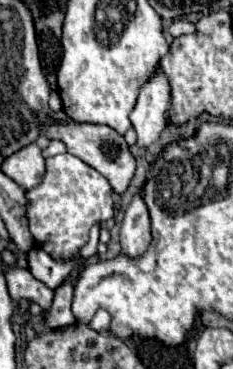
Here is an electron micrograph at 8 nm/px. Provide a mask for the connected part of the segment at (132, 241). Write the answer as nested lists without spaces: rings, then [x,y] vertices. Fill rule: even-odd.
[[[143,186],[133,196],[121,224],[121,248],[127,256],[139,256],[151,244],[151,218],[143,200]]]

